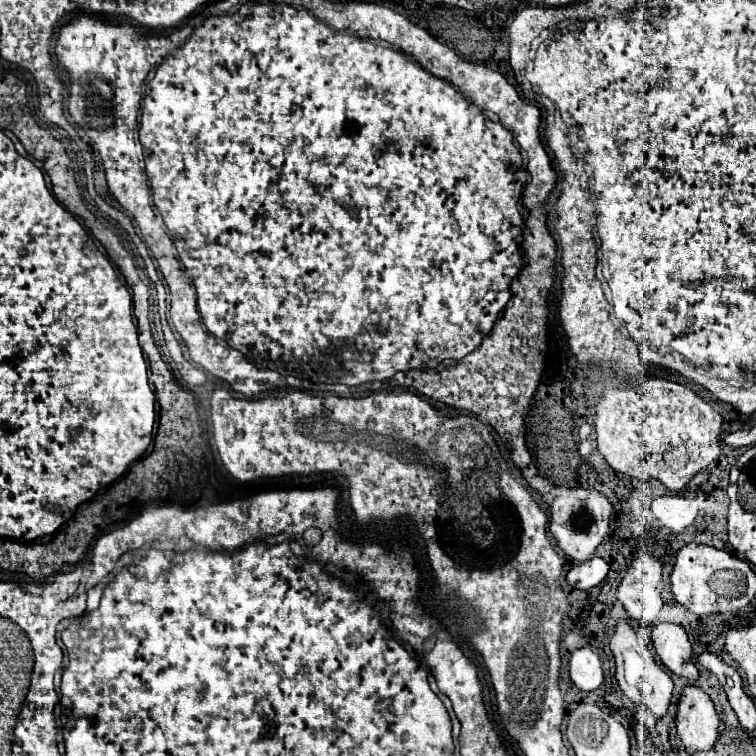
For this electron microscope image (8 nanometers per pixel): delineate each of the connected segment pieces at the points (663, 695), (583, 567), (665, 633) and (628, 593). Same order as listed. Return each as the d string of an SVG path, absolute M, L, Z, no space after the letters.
M618 621L614 627L614 633L610 637L610 649L614 653L614 661L616 661L616 679L620 689L624 691L624 695L638 703L638 693L642 695L642 703L656 715L656 717L664 717L666 709L670 705L672 699L672 689L674 683L670 679L670 675L666 673L666 669L662 665L656 663L654 655L650 653L650 649L646 645L642 645L634 633L634 629L626 623L626 621Z
M592 557L584 563L578 563L574 565L568 575L566 575L566 581L572 589L592 589L596 587L598 583L602 583L606 579L606 573L608 573L608 563L600 557Z
M658 623L652 629L652 641L662 663L672 673L686 677L690 681L698 679L698 669L692 663L692 647L682 625Z
M638 551L616 591L616 597L628 615L648 627L656 625L664 605L660 597L660 573L662 563L652 553Z

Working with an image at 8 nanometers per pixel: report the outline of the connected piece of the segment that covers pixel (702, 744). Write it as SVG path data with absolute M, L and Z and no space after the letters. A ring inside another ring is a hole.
M686 685L682 689L674 721L688 753L714 747L720 733L720 721L712 699L700 687Z

